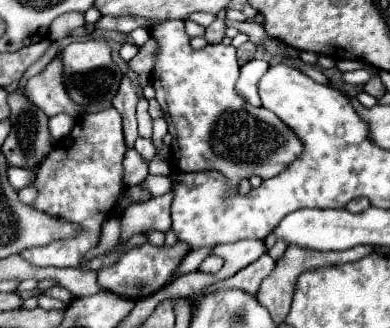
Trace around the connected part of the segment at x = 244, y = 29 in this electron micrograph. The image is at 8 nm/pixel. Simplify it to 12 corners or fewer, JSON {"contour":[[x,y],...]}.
{"contour":[[229,20],[229,27],[247,33],[249,40],[263,47],[269,37],[264,27],[255,22]]}

